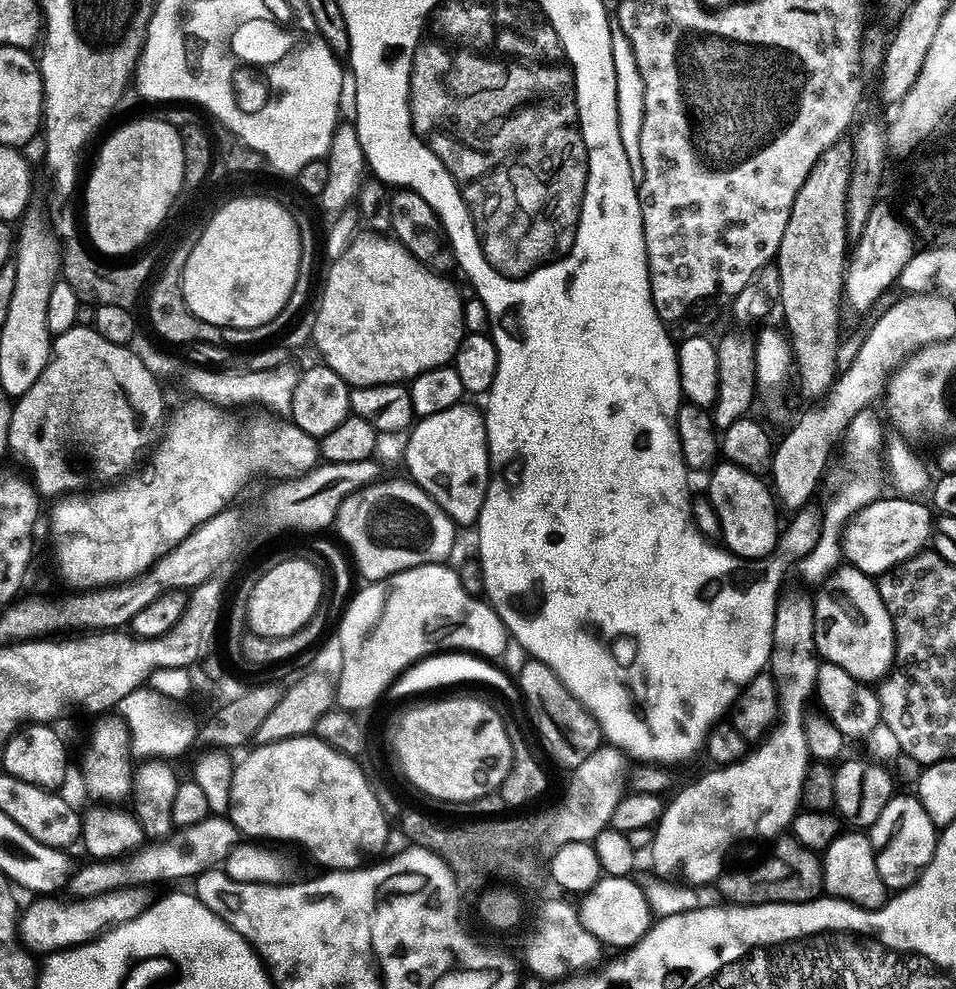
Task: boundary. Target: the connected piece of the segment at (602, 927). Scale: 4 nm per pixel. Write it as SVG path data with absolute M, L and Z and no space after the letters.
M605 876L586 892L579 901L577 912L582 926L594 934L601 945L614 946L616 950L626 950L645 936L651 928L654 915L645 898L643 885L633 877Z

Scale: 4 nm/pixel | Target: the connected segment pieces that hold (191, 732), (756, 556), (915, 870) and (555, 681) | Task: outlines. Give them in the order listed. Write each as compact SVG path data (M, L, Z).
M152 686L136 688L117 705L117 711L132 733L132 750L140 758L174 760L174 757L188 751L199 737L198 720L191 712Z
M727 462L717 463L711 469L710 475L712 477L708 480L706 495L717 512L718 522L721 523L723 547L744 560L760 560L764 556L772 555L778 539L778 501L773 489L753 472L747 472Z
M893 794L890 802L882 806L882 814L878 814L866 835L876 852L878 875L882 882L889 890L903 890L919 878L922 870L926 870L930 858L934 858L938 829L934 822L930 822L930 814L926 814L922 802L915 794Z
M528 658L522 672L518 675L519 695L528 703L528 712L532 715L532 724L540 731L548 752L565 770L578 767L594 750L602 746L602 733L598 722L584 709L582 702L570 694L558 674L550 670L540 660Z

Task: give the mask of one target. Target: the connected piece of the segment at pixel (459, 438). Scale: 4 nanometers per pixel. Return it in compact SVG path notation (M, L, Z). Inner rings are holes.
M468 402L455 404L446 410L438 410L438 414L419 417L407 433L406 439L408 441L404 444L404 464L408 467L407 475L412 483L417 484L424 493L431 496L434 503L452 519L453 524L475 525L484 505L490 479L488 435L483 411L479 407L471 408Z

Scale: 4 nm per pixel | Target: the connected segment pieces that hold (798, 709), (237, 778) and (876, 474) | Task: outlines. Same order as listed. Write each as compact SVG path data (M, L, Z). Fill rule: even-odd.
M792 588L783 593L776 602L774 614L774 634L772 635L772 653L768 659L767 671L776 683L778 690L778 706L780 715L775 728L759 741L749 751L747 756L736 761L735 764L725 764L713 767L713 772L697 778L693 784L688 784L676 797L664 805L664 812L655 825L653 844L650 849L652 864L660 874L674 874L683 878L689 885L711 885L719 880L721 872L725 871L724 859L728 851L739 840L752 840L755 836L769 836L775 838L791 825L797 812L801 811L800 795L802 794L802 778L810 763L806 732L803 730L806 713L805 706L808 698L816 691L816 675L821 661L818 659L816 643L814 642L814 606L813 597L808 596L800 588Z
M315 734L295 736L253 749L244 761L240 760L235 765L226 813L227 819L241 834L248 838L263 838L268 842L293 840L301 844L318 863L325 864L323 867L328 870L358 868L365 863L364 856L376 858L381 855L379 852L388 844L390 821L378 806L369 777L364 776L353 757L334 750Z
M869 406L858 410L844 431L840 451L843 452L842 458L848 478L843 482L833 500L828 501L826 506L823 505L819 540L815 544L815 549L796 565L796 570L801 576L808 582L814 582L813 584L821 583L833 569L839 567L842 560L841 536L846 524L862 507L878 500L883 493L881 490L884 462L881 455L879 458L877 454L879 451L881 453L884 448L885 425L881 415L879 418L874 409L876 408Z

